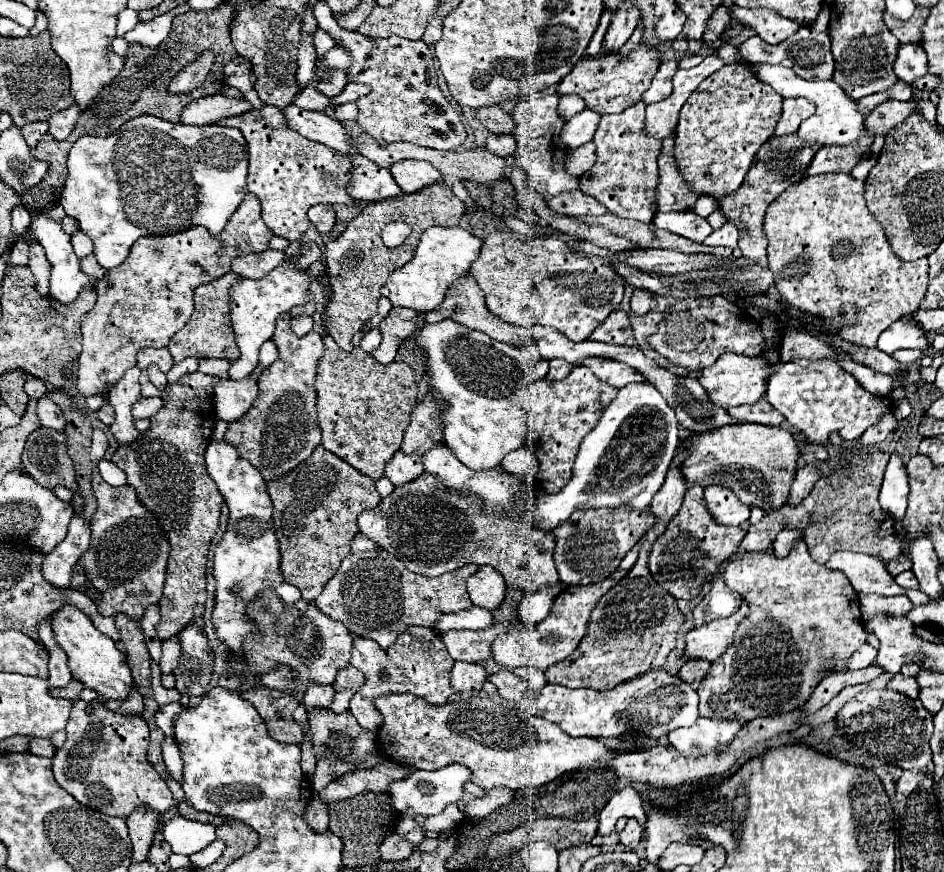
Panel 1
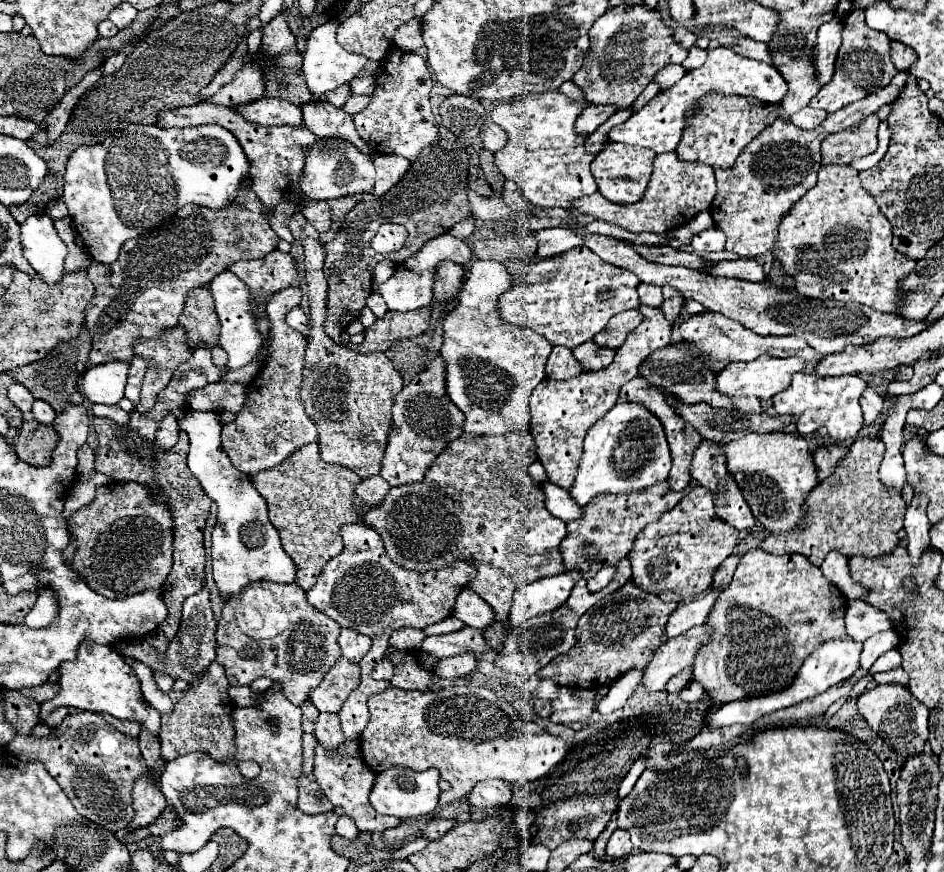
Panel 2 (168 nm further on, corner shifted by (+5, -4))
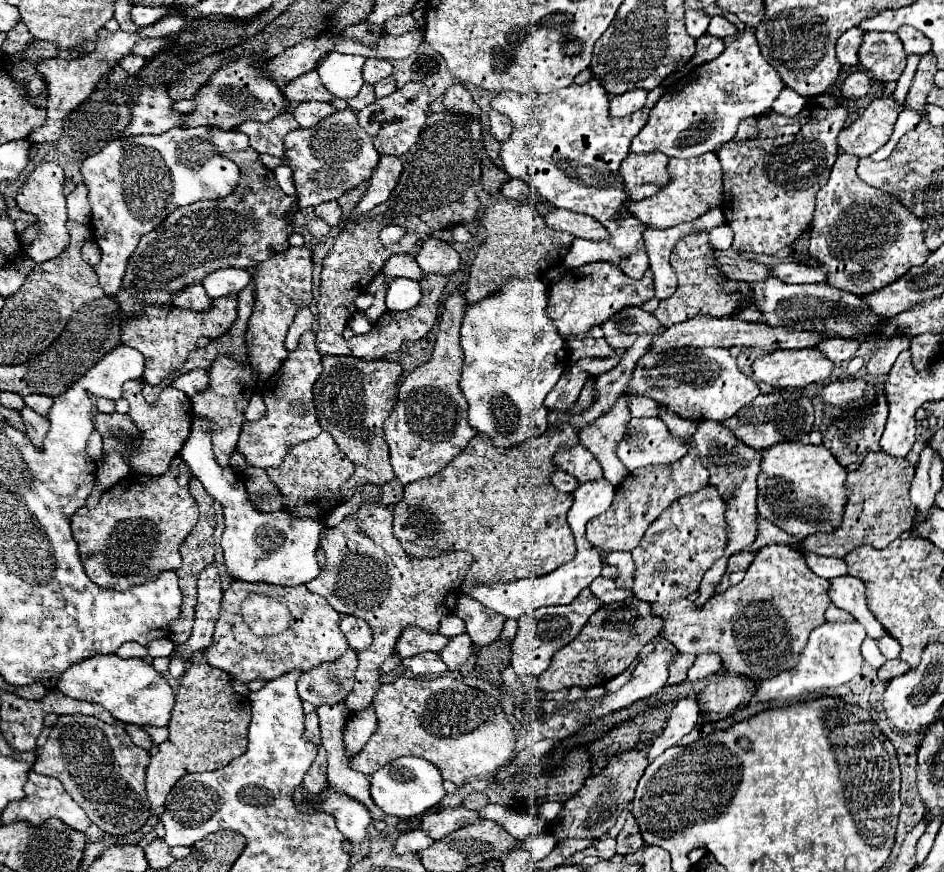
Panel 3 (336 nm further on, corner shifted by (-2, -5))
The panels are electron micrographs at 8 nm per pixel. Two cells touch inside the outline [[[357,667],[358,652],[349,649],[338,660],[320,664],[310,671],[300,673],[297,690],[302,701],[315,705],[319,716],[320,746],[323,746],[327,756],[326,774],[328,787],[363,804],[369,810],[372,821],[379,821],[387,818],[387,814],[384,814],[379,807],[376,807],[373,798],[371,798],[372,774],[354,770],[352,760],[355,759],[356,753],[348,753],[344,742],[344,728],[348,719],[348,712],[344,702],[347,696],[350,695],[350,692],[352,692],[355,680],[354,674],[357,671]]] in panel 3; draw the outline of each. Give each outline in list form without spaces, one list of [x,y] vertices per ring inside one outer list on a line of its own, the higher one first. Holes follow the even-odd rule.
[[[349,649],[338,660],[300,673],[297,690],[301,700],[315,707],[344,703],[352,692],[357,667],[358,652]]]
[[[341,702],[340,704],[323,705],[316,707],[316,712],[319,716],[319,728],[321,743],[327,756],[327,780],[328,787],[333,788],[336,792],[349,796],[352,800],[363,804],[367,810],[369,810],[372,821],[383,820],[387,818],[387,814],[384,814],[379,807],[376,807],[373,798],[371,798],[371,776],[372,774],[366,774],[354,770],[352,760],[355,759],[356,753],[348,753],[344,742],[344,728],[346,720],[348,719],[348,712],[346,704]]]

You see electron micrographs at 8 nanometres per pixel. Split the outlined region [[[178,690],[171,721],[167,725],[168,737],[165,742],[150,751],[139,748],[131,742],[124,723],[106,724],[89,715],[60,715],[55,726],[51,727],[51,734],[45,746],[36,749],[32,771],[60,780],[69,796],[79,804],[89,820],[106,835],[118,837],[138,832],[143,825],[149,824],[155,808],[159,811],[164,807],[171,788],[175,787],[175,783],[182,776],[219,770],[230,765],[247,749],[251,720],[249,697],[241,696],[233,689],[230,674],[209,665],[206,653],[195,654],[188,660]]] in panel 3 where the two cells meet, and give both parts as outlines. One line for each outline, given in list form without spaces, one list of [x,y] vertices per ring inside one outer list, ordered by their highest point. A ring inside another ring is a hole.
[[[206,653],[195,654],[188,660],[178,690],[171,721],[167,725],[168,737],[150,750],[146,768],[146,793],[153,811],[164,807],[171,788],[182,776],[228,766],[246,752],[248,745],[249,697],[241,696],[233,689],[230,674],[209,665]]]
[[[60,715],[55,726],[51,727],[50,733],[45,746],[36,749],[32,771],[60,780],[69,796],[79,804],[89,820],[106,835],[129,835],[149,824],[149,819],[154,814],[146,793],[146,768],[150,761],[150,751],[131,742],[124,723],[106,724],[89,715]]]

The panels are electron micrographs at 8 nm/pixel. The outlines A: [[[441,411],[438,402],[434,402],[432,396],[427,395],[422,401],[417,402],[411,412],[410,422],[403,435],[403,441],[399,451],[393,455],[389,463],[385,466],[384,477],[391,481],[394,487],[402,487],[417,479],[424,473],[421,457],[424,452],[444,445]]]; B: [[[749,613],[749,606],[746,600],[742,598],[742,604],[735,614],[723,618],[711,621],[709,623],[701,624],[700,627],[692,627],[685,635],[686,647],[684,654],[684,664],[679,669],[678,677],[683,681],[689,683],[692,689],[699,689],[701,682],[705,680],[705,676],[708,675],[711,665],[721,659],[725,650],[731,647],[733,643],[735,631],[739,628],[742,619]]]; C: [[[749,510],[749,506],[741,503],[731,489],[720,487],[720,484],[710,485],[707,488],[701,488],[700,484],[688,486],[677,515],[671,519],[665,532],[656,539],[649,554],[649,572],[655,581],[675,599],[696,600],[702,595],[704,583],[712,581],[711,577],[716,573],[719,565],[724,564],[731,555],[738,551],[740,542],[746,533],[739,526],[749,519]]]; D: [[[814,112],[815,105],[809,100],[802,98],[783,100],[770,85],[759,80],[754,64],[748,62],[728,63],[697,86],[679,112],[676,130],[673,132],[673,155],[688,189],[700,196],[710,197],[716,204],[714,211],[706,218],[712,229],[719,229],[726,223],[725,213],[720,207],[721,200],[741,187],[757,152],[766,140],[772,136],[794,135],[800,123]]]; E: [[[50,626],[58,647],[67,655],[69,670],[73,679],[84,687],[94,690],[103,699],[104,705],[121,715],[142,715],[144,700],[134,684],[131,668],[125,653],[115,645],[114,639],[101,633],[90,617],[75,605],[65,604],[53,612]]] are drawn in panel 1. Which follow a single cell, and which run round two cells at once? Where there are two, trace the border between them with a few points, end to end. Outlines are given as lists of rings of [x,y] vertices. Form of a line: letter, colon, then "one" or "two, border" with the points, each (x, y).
A: one
B: two, border (684, 660), (688, 657), (705, 658), (711, 664)
C: two, border (704, 488), (703, 500), (708, 512), (720, 524), (738, 526)
D: two, border (784, 100), (774, 127), (774, 135)
E: two, border (133, 683), (126, 698), (119, 700), (103, 699)

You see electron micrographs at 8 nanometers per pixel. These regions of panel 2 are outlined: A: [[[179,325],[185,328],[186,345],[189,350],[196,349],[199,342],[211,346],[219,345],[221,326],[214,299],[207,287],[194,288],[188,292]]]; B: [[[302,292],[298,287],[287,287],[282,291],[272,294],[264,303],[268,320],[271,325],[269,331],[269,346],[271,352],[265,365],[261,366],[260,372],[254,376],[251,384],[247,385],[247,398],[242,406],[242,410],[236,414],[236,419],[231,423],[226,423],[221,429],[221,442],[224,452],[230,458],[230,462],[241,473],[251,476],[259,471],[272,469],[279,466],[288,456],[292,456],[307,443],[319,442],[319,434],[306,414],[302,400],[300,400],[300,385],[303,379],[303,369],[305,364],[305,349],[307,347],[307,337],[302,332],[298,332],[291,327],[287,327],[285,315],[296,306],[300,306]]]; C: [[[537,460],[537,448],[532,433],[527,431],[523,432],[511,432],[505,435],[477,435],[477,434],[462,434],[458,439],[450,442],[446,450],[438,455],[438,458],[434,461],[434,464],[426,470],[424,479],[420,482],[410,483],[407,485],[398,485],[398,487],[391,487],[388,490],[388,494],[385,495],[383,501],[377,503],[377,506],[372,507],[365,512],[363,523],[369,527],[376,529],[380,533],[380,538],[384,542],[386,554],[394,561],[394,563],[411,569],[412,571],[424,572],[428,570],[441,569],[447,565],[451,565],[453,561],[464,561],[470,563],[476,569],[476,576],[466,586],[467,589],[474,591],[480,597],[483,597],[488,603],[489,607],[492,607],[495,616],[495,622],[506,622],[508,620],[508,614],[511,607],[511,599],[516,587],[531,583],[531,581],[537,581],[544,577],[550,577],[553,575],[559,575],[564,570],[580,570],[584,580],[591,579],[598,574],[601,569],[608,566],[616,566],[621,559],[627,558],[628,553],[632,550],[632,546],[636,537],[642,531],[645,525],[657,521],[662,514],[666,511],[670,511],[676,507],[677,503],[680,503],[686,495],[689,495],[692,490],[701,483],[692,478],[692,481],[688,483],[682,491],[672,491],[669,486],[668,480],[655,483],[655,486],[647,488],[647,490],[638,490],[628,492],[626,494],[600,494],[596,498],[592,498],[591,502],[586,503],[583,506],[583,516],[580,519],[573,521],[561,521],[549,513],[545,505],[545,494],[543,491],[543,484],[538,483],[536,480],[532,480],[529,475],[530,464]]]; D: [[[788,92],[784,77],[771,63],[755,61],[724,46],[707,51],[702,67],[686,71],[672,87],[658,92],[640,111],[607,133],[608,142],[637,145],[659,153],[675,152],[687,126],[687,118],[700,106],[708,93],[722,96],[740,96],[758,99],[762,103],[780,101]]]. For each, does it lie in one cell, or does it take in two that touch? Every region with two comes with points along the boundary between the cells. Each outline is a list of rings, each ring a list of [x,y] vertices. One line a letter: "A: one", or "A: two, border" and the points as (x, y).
A: one
B: one
C: two, border (566, 522), (566, 534), (559, 542), (559, 552), (565, 569)
D: one

